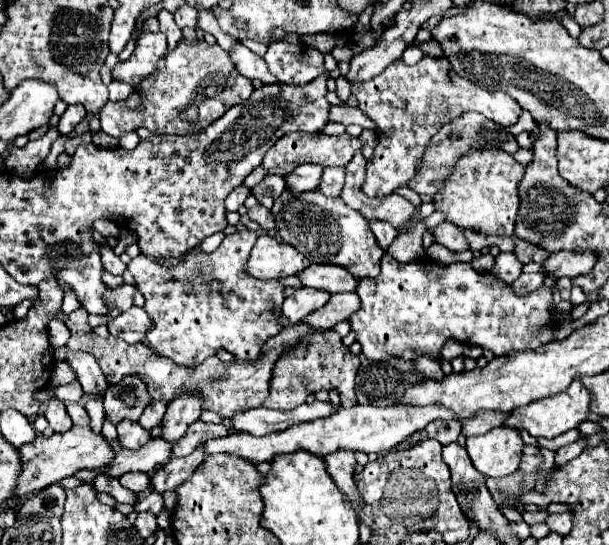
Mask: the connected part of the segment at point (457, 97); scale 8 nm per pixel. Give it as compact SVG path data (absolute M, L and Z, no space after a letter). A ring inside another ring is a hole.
M425 55L417 65L405 65L401 59L393 61L371 81L353 83L351 91L359 101L359 109L377 123L379 145L367 161L367 175L361 187L367 197L385 197L397 187L405 187L415 175L429 139L461 113L477 111L503 127L515 125L521 117L521 107L513 97L503 91L485 91L475 83L457 77L447 57L437 59Z

